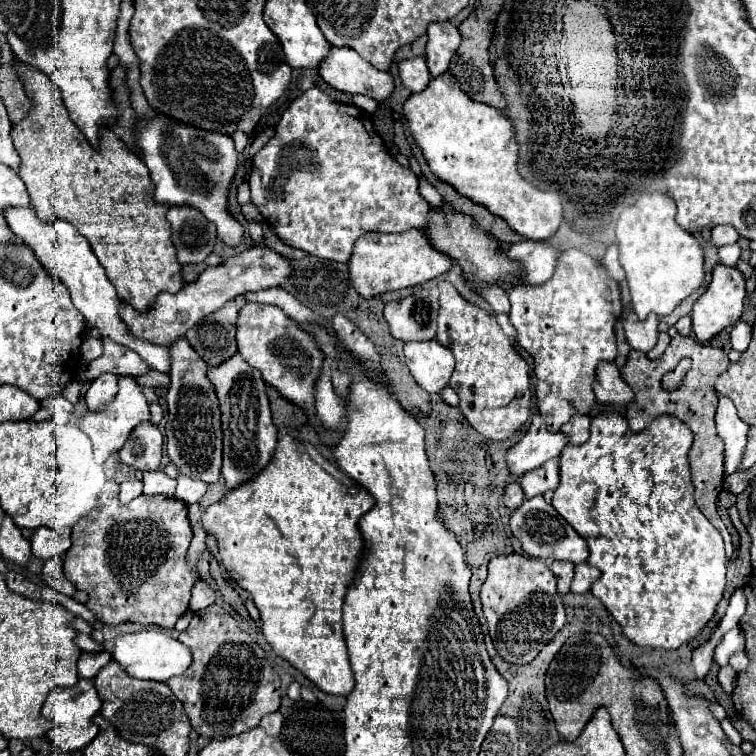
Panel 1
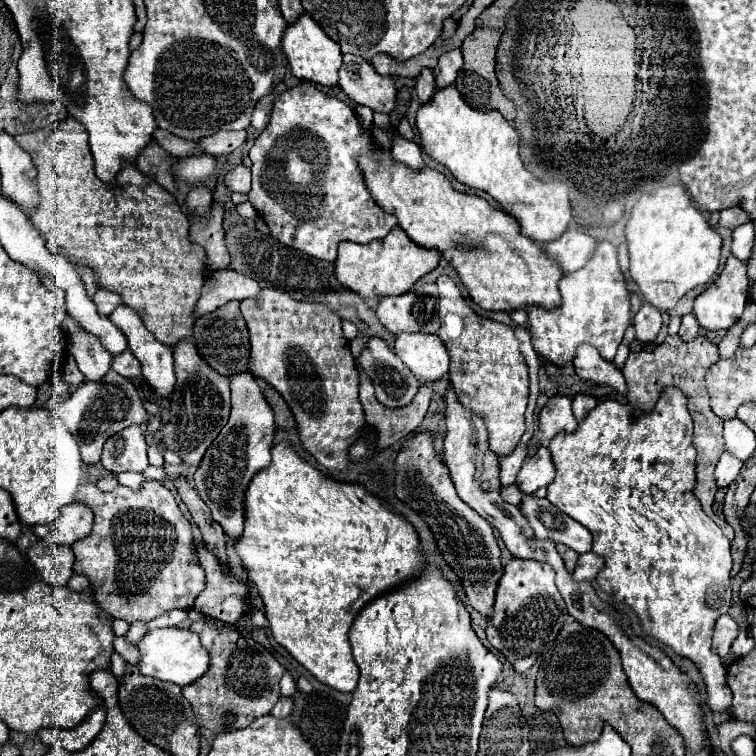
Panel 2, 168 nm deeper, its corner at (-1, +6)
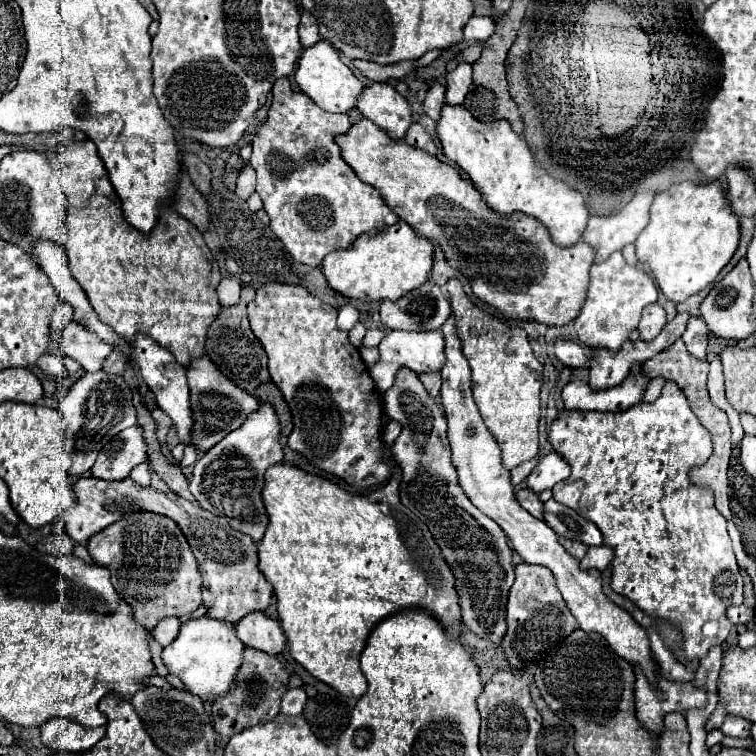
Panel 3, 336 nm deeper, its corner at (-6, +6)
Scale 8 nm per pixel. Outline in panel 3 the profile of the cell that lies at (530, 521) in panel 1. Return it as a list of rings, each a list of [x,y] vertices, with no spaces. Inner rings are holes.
[[[549,499],[545,503],[545,523],[555,529],[557,535],[563,535],[571,541],[581,541],[585,545],[601,545],[601,533],[595,523],[583,519],[577,511]]]

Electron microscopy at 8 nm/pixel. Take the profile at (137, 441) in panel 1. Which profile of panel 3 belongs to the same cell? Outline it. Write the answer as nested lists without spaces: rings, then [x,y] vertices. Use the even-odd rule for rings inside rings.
[[[135,425],[115,435],[99,451],[91,475],[105,481],[119,481],[125,479],[129,471],[143,461],[147,461],[147,447],[143,439],[143,429]]]

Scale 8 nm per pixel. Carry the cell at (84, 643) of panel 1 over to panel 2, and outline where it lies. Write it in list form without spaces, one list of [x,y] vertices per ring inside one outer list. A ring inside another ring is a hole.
[[[115,650],[111,655],[111,672],[117,680],[121,680],[126,672],[126,662]]]

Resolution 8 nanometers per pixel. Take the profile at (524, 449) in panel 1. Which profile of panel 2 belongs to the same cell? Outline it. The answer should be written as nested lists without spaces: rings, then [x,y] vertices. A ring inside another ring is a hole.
[[[554,395],[540,411],[540,441],[544,443],[552,439],[558,431],[572,433],[576,429],[576,417],[572,413],[572,397],[570,395]]]

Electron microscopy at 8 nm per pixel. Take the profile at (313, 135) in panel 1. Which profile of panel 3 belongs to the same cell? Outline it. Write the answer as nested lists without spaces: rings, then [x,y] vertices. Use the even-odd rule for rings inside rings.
[[[277,79],[273,85],[273,105],[263,127],[253,139],[253,155],[249,165],[257,171],[257,193],[263,199],[263,209],[271,219],[273,233],[285,243],[295,261],[321,267],[321,261],[337,249],[347,247],[361,233],[383,231],[399,221],[399,217],[385,205],[379,191],[363,183],[355,171],[343,161],[341,147],[335,137],[351,129],[347,113],[327,113],[313,99],[301,91],[291,91],[289,79]]]

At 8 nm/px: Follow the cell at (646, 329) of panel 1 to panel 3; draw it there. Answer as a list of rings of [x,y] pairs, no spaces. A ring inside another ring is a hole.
[[[659,303],[647,305],[647,307],[643,309],[643,317],[641,317],[639,327],[637,327],[639,333],[641,333],[641,339],[643,339],[643,341],[655,339],[655,337],[661,333],[661,329],[663,329],[665,323],[667,323],[667,321],[665,321],[665,311],[663,311],[663,307],[661,307]]]

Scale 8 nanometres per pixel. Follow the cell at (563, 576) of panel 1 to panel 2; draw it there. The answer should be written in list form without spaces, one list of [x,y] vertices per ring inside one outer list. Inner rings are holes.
[[[556,545],[556,549],[558,549],[558,553],[562,555],[562,559],[564,559],[564,563],[568,565],[568,571],[572,571],[574,569],[574,565],[576,565],[576,559],[578,559],[578,553],[576,551],[570,551],[566,545]]]

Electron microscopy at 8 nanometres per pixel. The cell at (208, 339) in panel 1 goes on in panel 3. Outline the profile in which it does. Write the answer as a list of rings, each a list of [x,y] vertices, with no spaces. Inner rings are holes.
[[[249,285],[243,287],[241,301],[219,313],[219,317],[207,329],[207,341],[205,341],[207,355],[221,369],[221,373],[225,373],[225,377],[229,377],[237,387],[241,387],[249,393],[255,393],[255,389],[269,379],[267,355],[263,351],[259,339],[253,335],[253,331],[249,327],[249,319],[247,319],[247,303],[253,297],[255,297],[255,289]]]

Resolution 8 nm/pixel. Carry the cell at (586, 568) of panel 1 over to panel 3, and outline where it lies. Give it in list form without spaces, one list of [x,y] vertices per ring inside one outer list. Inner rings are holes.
[[[599,545],[599,547],[589,547],[587,555],[581,559],[581,569],[599,569],[603,571],[613,559],[613,549],[611,547],[605,547],[605,545]]]

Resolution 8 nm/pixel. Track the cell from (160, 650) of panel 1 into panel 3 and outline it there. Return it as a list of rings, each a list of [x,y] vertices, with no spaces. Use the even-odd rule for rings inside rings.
[[[201,617],[201,619],[189,619],[181,625],[179,635],[161,651],[163,663],[169,669],[169,673],[177,675],[183,685],[197,693],[203,701],[207,701],[213,695],[225,695],[231,685],[237,669],[241,667],[241,653],[245,645],[237,639],[233,631],[233,623]]]

